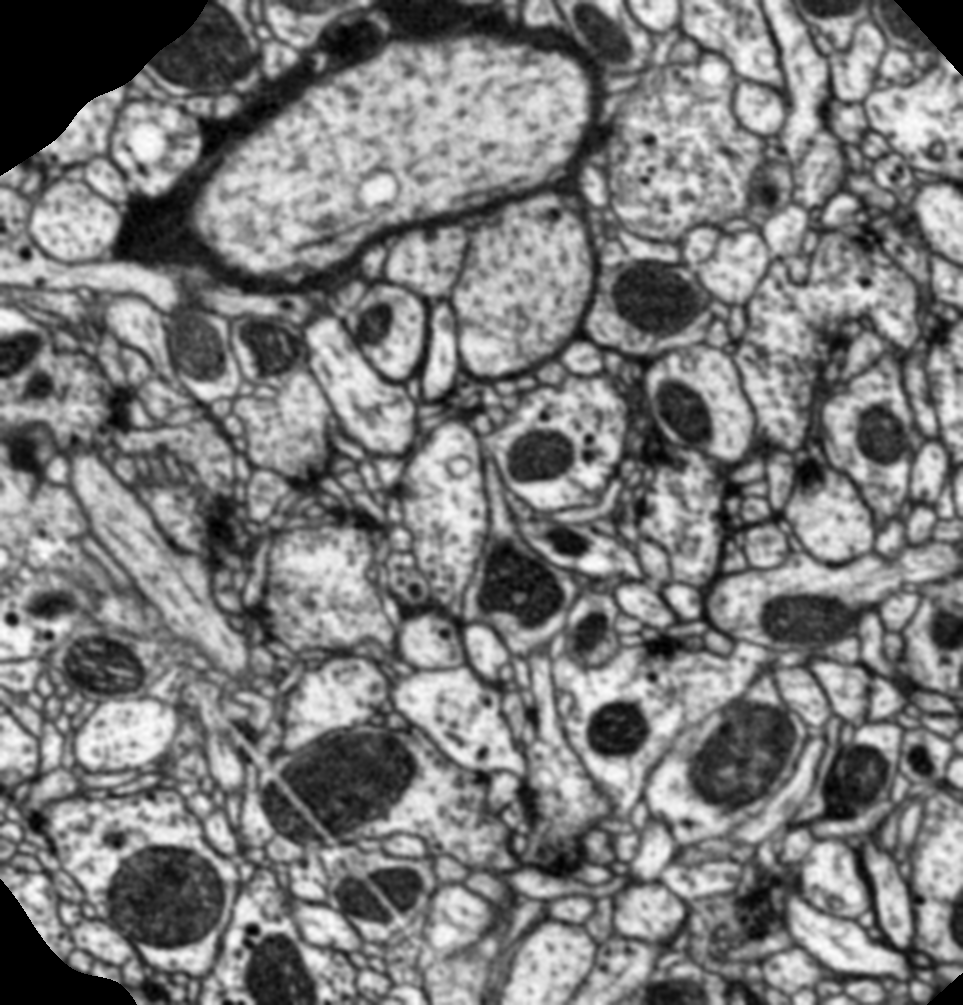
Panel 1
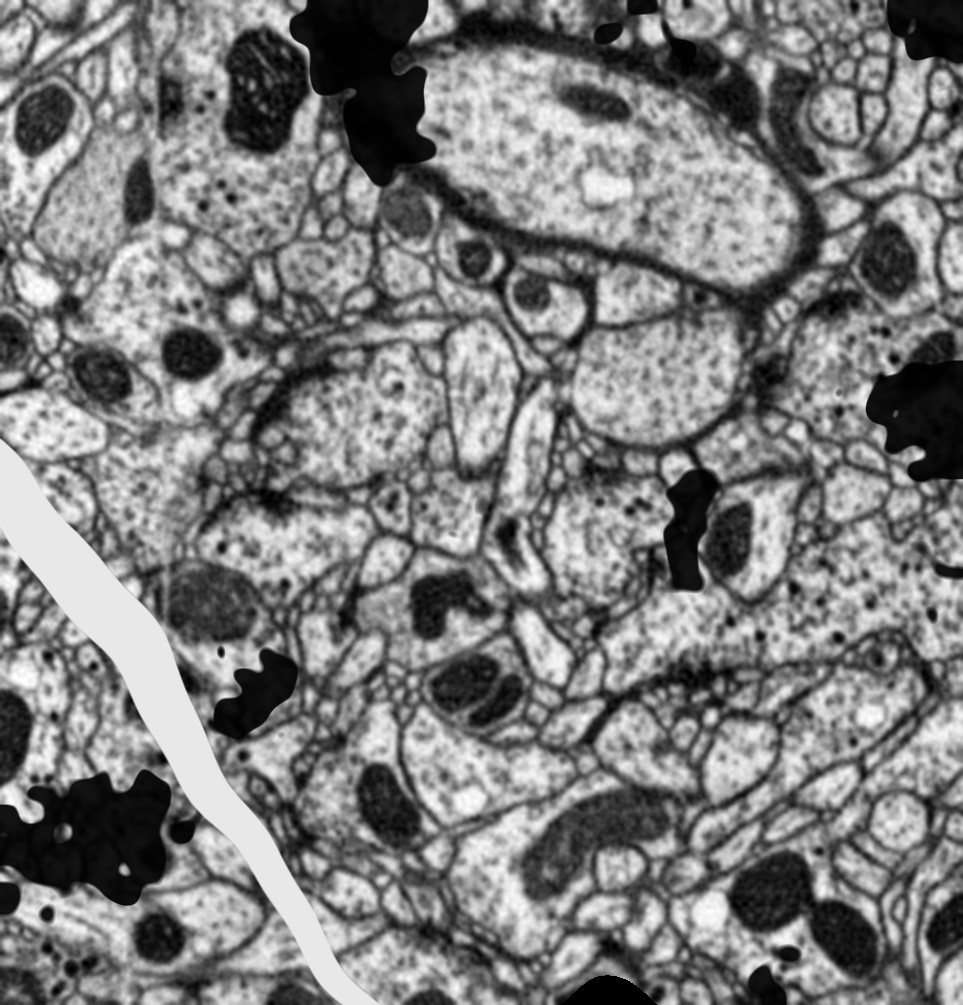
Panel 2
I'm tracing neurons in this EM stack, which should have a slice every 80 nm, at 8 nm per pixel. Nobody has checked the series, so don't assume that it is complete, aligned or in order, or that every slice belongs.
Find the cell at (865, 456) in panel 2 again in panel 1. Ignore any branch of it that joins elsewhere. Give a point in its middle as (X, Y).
(697, 246)

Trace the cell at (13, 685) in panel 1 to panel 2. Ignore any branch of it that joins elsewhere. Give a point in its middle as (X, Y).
(45, 333)

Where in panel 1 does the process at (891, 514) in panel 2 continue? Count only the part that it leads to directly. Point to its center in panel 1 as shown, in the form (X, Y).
(784, 234)

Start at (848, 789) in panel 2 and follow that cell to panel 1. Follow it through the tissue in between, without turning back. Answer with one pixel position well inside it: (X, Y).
(932, 463)

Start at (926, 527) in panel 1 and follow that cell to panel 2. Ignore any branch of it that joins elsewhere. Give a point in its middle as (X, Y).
(793, 820)

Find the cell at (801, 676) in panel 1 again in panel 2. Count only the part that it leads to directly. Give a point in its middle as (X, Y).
(619, 867)

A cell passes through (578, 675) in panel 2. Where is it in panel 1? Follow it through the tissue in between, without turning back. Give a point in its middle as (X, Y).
(655, 560)

